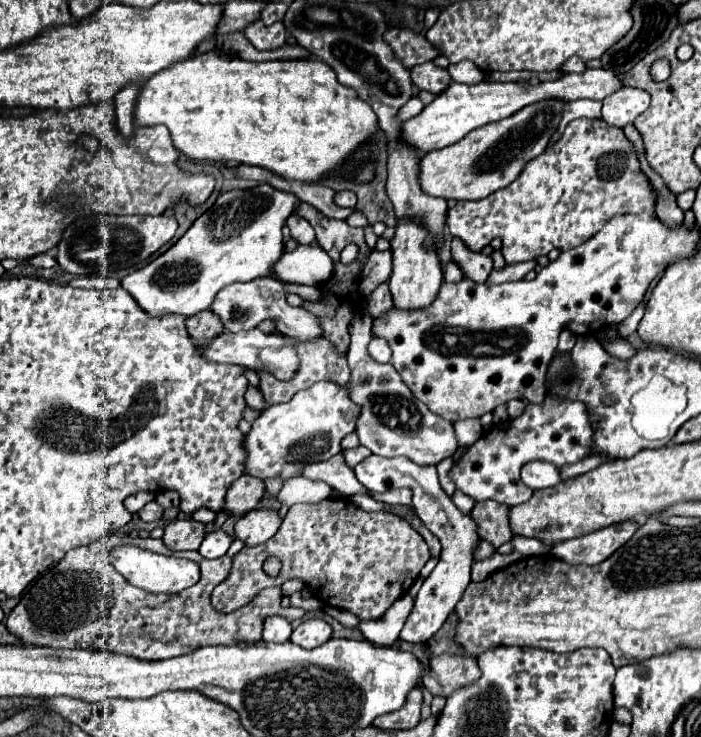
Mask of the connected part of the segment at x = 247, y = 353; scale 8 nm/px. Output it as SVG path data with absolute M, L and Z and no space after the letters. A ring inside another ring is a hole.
M252 328L252 330L236 332L236 334L222 332L222 336L214 338L212 344L202 352L202 356L212 362L238 364L254 372L270 372L278 380L290 380L290 376L298 372L298 354L296 354L294 344L280 334L264 334L260 328Z

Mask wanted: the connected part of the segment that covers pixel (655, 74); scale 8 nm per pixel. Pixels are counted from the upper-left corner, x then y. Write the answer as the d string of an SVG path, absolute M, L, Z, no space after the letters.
M661 59L656 61L652 65L650 73L652 78L657 82L666 80L671 73L671 68L668 60Z

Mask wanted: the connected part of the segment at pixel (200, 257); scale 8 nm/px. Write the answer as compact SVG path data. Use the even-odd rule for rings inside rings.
M258 184L248 190L230 190L222 192L216 200L216 204L204 212L190 230L162 256L146 264L144 268L128 274L122 278L122 288L130 292L130 296L136 300L136 304L148 312L148 316L164 316L164 314L180 314L184 318L194 316L202 310L208 310L214 296L228 284L234 282L250 282L260 276L268 276L270 268L276 264L276 260L282 256L282 226L286 218L294 212L298 198L290 192L280 192L272 188L270 184Z

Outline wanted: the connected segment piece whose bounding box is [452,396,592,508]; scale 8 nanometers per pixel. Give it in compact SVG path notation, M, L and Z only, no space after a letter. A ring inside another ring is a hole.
M546 396L544 404L528 404L522 416L502 422L494 430L486 432L476 444L472 444L460 464L452 468L452 480L456 482L458 490L476 502L496 500L512 508L524 504L533 495L533 490L524 484L516 484L520 478L520 468L526 462L548 460L556 466L574 464L590 454L590 446L592 426L588 422L586 406L582 402Z

